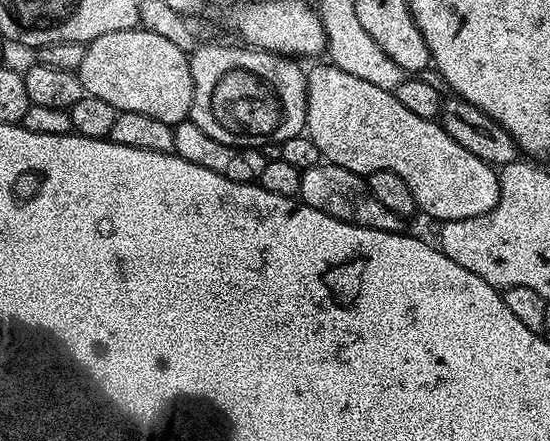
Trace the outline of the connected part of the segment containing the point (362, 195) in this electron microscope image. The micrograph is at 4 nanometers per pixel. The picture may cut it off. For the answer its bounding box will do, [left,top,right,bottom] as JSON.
[299,163,407,233]

